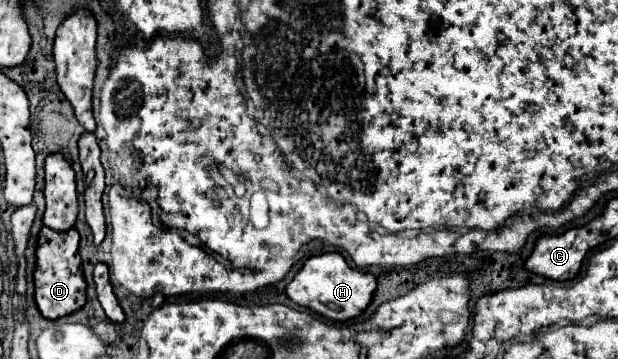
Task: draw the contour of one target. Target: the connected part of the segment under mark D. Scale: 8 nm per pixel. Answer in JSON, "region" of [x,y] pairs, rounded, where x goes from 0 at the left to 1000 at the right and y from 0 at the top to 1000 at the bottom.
{"region":[[[68,632],[58,682],[58,749],[55,749],[55,827],[65,872],[74,889],[97,889],[126,866],[139,844],[139,783],[133,766],[133,727],[126,710],[129,655],[123,638],[87,643]]]}

